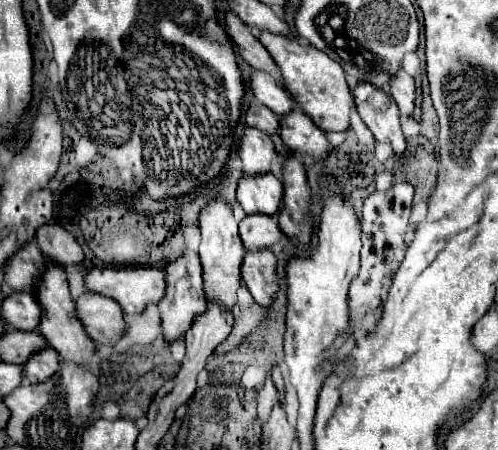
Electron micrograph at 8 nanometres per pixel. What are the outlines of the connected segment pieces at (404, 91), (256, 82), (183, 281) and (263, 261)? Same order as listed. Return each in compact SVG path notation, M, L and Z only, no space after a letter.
M404 68L400 72L396 72L396 76L390 78L390 94L394 96L400 112L404 116L410 116L414 110L414 78L408 76L404 72Z
M254 70L248 86L254 96L276 114L288 114L294 108L294 100L290 98L290 94L286 94L286 88L276 82L268 72Z
M184 252L180 258L168 262L168 266L164 266L164 276L166 276L164 278L166 280L166 294L158 302L158 308L160 308L166 340L172 342L190 328L196 314L204 312L206 296L204 296L204 286L202 286L202 262L196 252Z
M246 250L240 274L244 284L248 286L252 298L260 306L270 306L278 284L274 282L276 270L276 256L272 250Z

